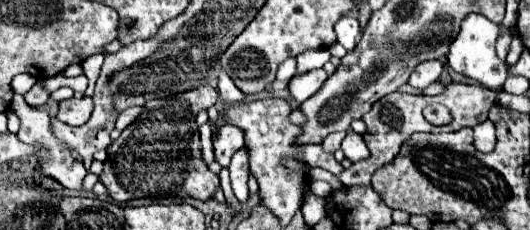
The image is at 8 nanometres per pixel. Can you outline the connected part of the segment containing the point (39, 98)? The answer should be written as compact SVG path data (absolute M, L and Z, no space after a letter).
M38 83L26 93L26 103L32 105L32 107L40 107L40 105L44 105L46 101L48 101L48 93L46 93Z

